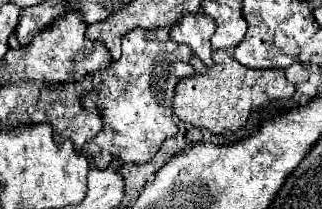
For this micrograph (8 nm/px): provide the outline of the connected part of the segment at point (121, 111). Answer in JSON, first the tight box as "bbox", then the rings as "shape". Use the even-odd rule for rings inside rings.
{"bbox":[80,28,194,170],"shape":[[[140,28],[128,32],[122,38],[120,60],[94,74],[94,92],[82,98],[82,106],[86,106],[86,110],[98,110],[104,122],[102,130],[80,150],[80,154],[100,170],[112,164],[114,158],[120,164],[146,164],[160,150],[162,142],[176,134],[172,98],[178,80],[194,74],[194,68],[188,62],[192,50],[188,45],[170,39],[161,42],[146,40],[146,36],[148,32],[140,32]]]}

